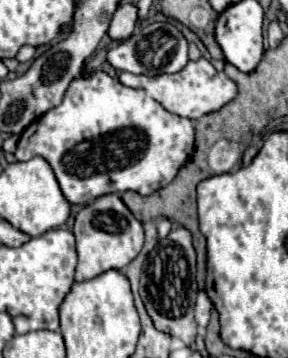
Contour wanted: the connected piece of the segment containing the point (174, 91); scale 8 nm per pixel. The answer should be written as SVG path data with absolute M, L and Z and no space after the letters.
M200 58L198 62L188 62L186 68L182 72L178 72L178 74L136 76L136 74L130 74L130 72L120 72L118 80L124 86L148 90L154 96L154 100L158 100L168 112L190 118L190 120L198 120L204 114L220 110L230 100L234 100L234 96L238 94L236 84L224 72L216 72L216 68L206 58Z

